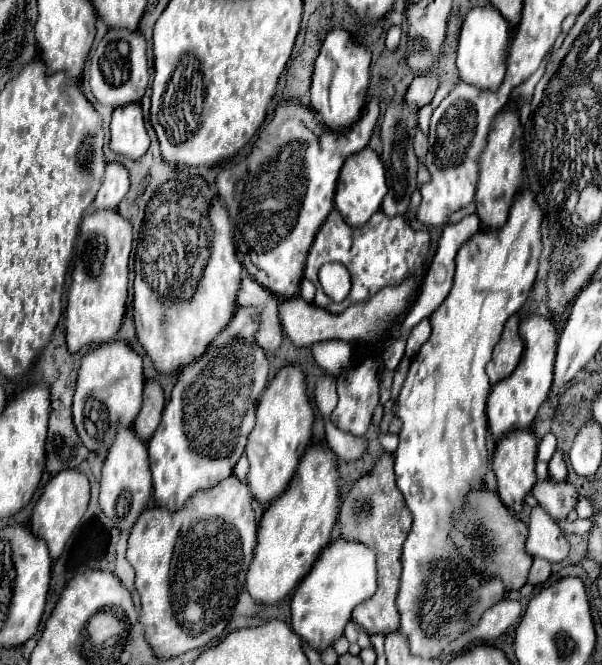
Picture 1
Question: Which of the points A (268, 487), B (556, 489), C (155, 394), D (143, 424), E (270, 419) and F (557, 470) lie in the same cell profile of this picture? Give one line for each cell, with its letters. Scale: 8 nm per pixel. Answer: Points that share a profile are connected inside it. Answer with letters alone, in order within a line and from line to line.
A E
B
C D
F

